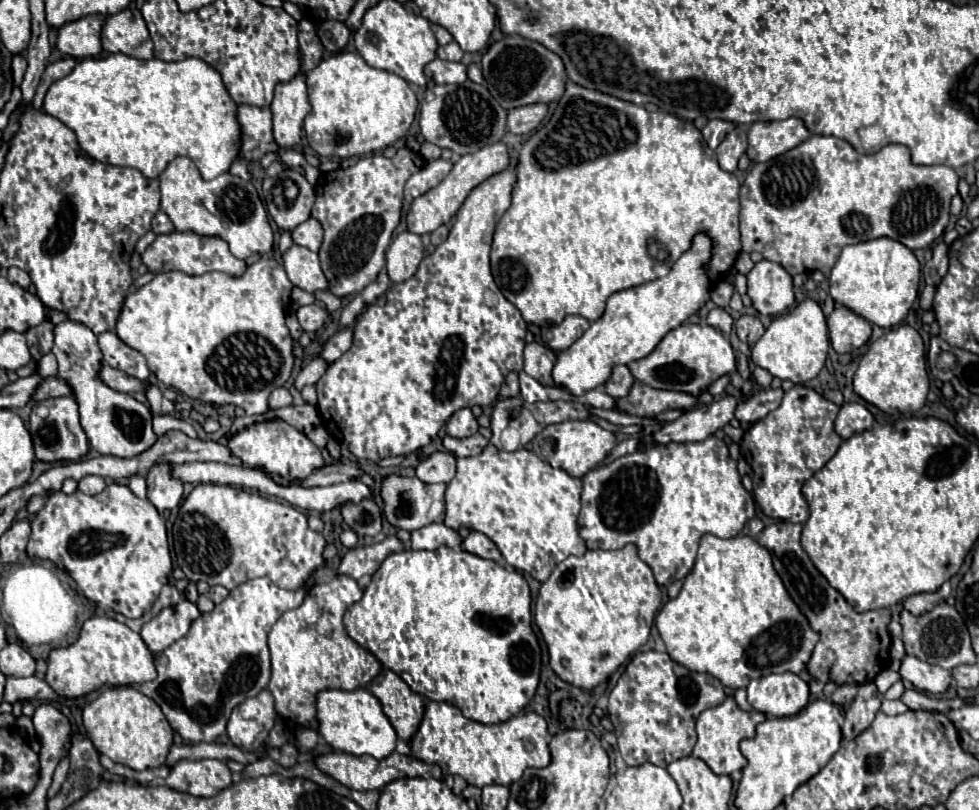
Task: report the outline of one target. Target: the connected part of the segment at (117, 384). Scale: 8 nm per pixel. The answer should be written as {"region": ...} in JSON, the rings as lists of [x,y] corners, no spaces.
{"region":[[[102,365],[98,371],[98,377],[102,379],[102,383],[106,383],[108,387],[116,389],[116,391],[124,391],[124,393],[134,393],[134,391],[144,391],[146,383],[122,373],[120,369],[114,369],[110,365]]]}

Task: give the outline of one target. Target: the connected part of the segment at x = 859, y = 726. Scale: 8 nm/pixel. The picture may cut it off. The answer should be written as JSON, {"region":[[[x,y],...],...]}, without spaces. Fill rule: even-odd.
{"region":[[[866,683],[858,689],[856,699],[852,701],[852,705],[846,711],[846,723],[842,725],[842,733],[846,741],[852,741],[854,737],[858,737],[858,733],[866,731],[870,727],[870,723],[874,721],[880,703],[882,703],[884,695],[878,693],[874,683]]]}

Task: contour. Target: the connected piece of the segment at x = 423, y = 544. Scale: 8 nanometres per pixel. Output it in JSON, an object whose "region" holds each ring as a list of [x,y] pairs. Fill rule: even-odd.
{"region":[[[432,523],[412,531],[412,549],[438,549],[440,545],[460,549],[462,537],[458,531],[446,527],[444,523]]]}

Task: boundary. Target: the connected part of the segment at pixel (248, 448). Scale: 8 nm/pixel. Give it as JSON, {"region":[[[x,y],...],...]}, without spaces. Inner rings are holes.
{"region":[[[270,419],[262,421],[262,423],[254,423],[250,427],[244,427],[242,431],[234,433],[228,439],[228,449],[244,465],[262,467],[268,473],[276,473],[280,477],[290,477],[290,479],[306,479],[316,469],[324,467],[320,449],[302,431],[298,431],[296,427],[288,425],[282,419]]]}

